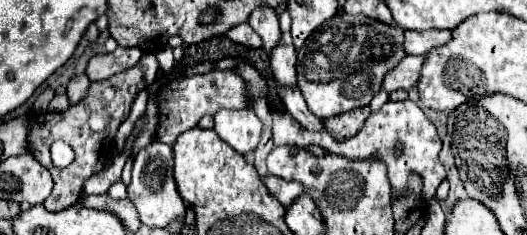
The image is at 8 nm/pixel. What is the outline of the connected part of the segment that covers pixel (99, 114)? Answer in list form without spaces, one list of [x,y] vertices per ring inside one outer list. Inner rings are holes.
[[[144,53],[142,59],[138,61],[138,65],[134,65],[132,69],[118,73],[110,79],[92,83],[88,95],[78,105],[72,105],[72,107],[68,107],[66,111],[60,111],[60,113],[48,113],[42,121],[36,121],[32,125],[32,131],[28,135],[30,151],[44,167],[48,167],[48,171],[52,173],[52,179],[54,179],[54,189],[52,189],[50,197],[44,201],[46,209],[62,211],[62,209],[78,203],[80,193],[82,193],[82,185],[86,183],[86,179],[90,179],[96,171],[100,171],[106,163],[106,157],[102,153],[102,143],[104,143],[104,139],[112,139],[116,135],[120,123],[122,123],[120,117],[116,119],[116,111],[122,109],[122,119],[128,117],[136,95],[142,89],[146,89],[150,83],[154,83],[154,79],[158,77],[158,71],[160,71],[160,65],[158,65],[154,53]],[[56,139],[70,143],[74,153],[76,153],[74,163],[70,163],[64,169],[54,167],[52,161],[50,161],[50,145]]]

